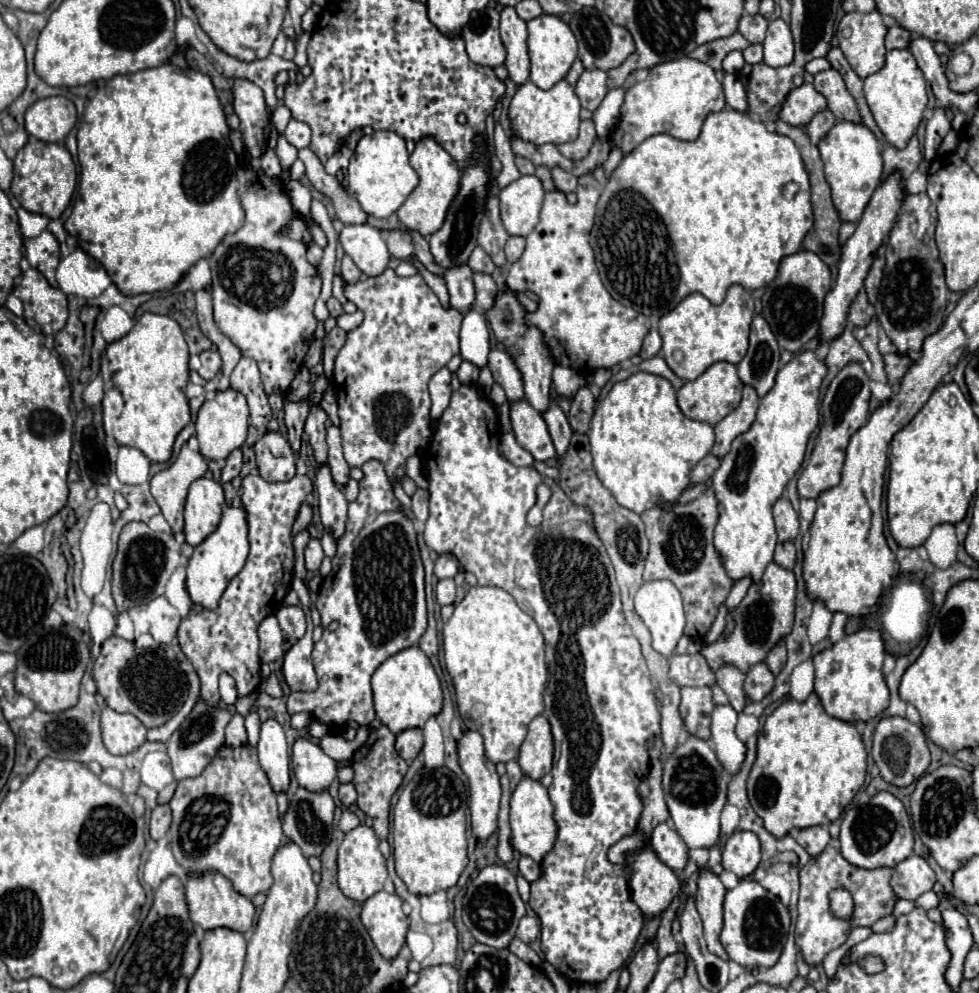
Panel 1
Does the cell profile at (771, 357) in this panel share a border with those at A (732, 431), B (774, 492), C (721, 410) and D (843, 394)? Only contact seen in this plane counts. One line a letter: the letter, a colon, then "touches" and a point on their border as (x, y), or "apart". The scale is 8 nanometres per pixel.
A: touches (753, 388)
B: touches (773, 383)
C: touches (739, 375)
D: apart

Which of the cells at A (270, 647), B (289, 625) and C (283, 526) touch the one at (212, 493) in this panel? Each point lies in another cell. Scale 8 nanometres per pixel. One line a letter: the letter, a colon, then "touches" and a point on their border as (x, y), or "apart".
A: apart
B: apart
C: apart

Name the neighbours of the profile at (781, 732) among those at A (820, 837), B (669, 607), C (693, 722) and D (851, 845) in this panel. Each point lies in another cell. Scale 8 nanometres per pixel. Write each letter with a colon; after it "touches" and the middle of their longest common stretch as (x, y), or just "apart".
A: touches (809, 827)
B: apart
C: apart
D: touches (844, 809)

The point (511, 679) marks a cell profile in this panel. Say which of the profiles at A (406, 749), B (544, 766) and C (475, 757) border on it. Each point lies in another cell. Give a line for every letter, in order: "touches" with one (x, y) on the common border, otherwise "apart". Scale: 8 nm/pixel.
A: apart
B: touches (526, 734)
C: touches (482, 743)

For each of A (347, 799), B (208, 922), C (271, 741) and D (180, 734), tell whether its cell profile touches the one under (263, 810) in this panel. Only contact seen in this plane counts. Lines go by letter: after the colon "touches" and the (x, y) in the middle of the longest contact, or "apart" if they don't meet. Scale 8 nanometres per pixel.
A: apart
B: touches (227, 880)
C: touches (264, 772)
D: touches (203, 769)

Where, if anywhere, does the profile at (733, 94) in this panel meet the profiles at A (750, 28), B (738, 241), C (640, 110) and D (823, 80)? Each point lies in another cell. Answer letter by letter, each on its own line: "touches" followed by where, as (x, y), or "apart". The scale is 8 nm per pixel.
A: apart
B: touches (737, 110)
C: touches (723, 94)
D: apart

